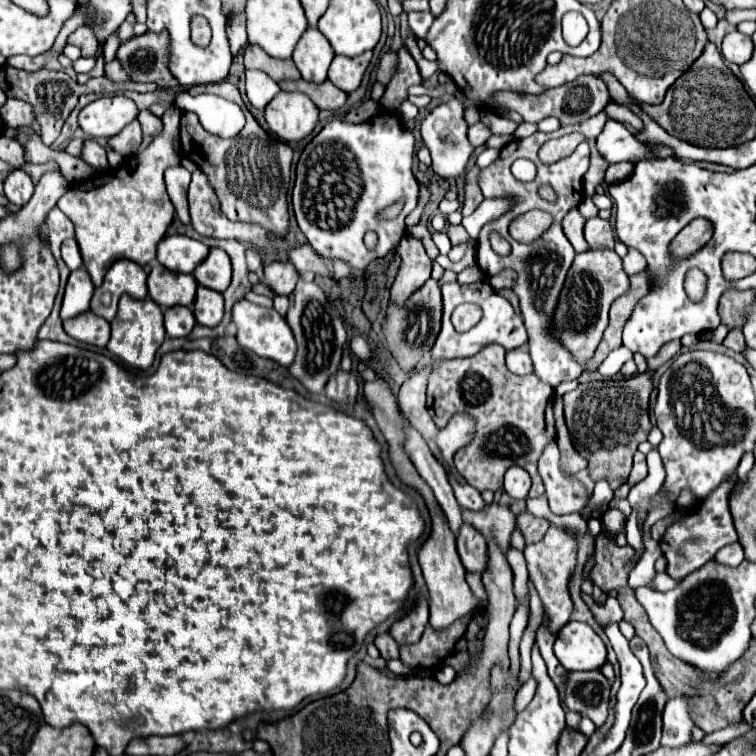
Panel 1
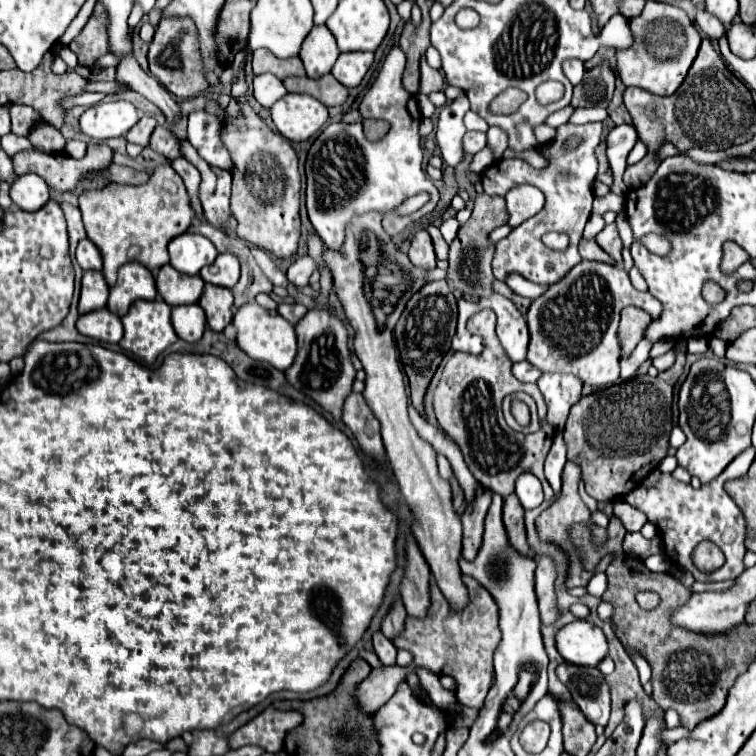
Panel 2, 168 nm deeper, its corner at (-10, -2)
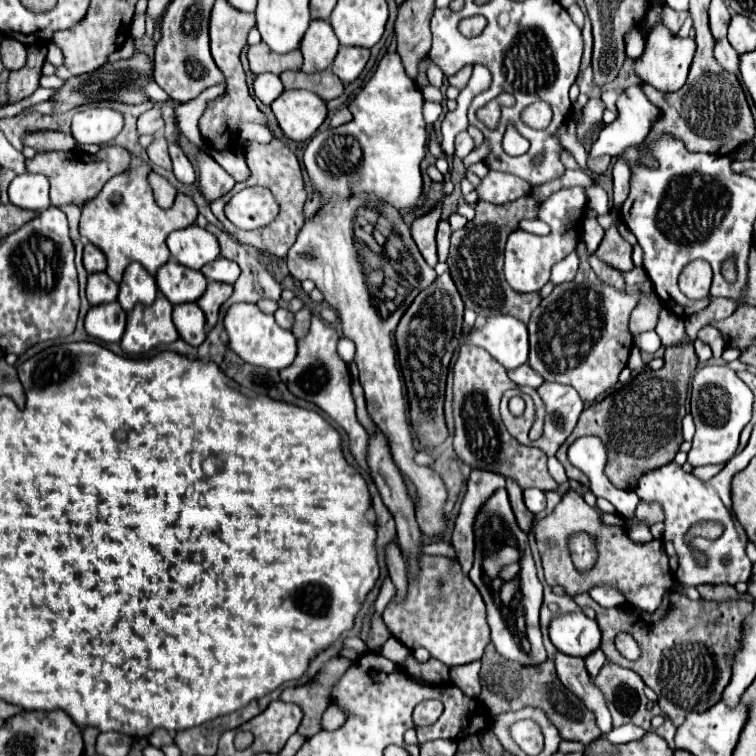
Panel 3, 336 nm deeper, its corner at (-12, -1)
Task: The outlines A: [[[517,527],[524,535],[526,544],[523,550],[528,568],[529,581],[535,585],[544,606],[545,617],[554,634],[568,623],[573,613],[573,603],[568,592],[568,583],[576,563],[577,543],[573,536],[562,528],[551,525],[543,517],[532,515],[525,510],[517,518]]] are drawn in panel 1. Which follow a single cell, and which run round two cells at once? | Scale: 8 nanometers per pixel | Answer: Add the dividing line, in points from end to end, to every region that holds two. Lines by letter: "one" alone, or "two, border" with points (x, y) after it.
A: two, border (552, 525), (538, 542), (526, 546)

